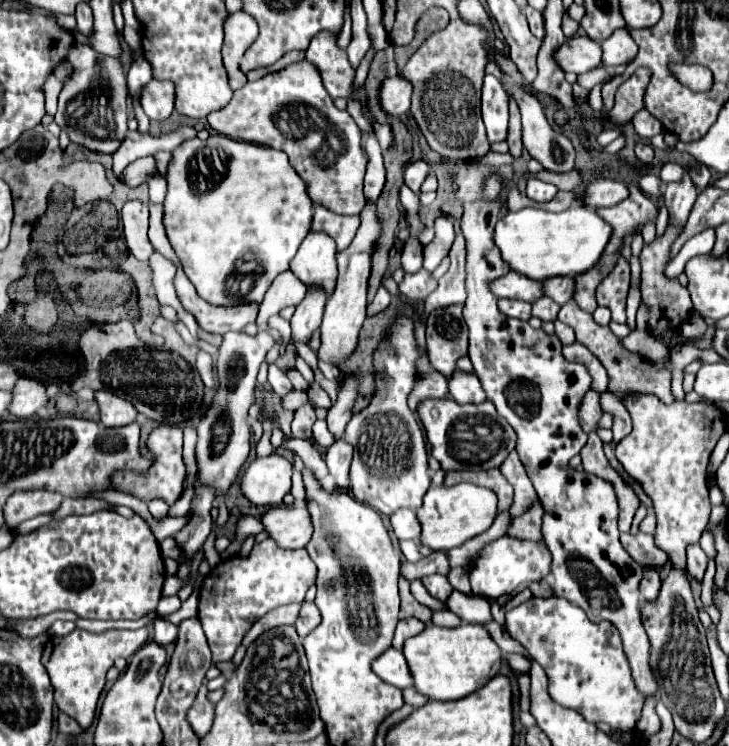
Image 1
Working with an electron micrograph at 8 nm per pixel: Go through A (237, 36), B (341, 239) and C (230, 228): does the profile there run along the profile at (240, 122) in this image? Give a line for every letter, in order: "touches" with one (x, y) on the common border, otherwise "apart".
A: touches (241, 87)
B: touches (334, 212)
C: touches (280, 151)

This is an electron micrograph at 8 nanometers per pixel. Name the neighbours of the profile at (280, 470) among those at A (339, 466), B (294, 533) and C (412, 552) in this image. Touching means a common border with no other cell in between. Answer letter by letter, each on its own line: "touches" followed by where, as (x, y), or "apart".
A: apart
B: touches (271, 506)
C: apart

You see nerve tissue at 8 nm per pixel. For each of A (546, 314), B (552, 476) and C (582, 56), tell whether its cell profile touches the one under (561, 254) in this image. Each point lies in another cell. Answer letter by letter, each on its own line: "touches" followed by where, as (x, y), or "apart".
A: apart
B: touches (496, 245)
C: apart

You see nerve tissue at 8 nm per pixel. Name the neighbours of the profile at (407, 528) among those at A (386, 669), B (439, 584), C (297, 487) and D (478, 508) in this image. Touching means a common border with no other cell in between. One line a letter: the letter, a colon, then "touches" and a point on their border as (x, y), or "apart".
A: apart
B: apart
C: apart
D: touches (418, 524)

